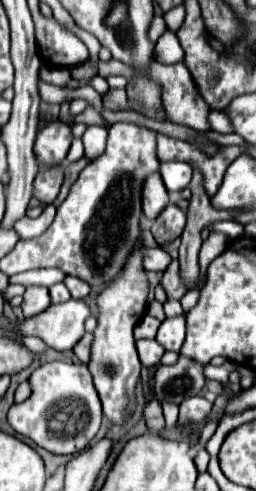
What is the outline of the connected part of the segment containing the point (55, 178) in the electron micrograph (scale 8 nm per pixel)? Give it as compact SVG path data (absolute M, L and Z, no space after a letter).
M54 166L50 170L40 170L36 180L34 180L34 196L42 204L52 204L60 192L62 178L64 178L62 166Z

